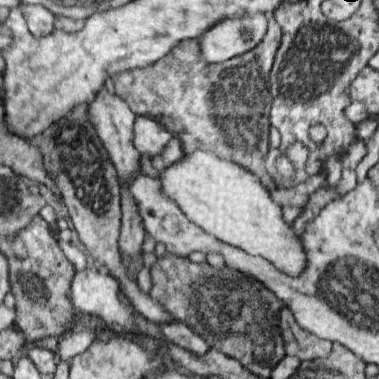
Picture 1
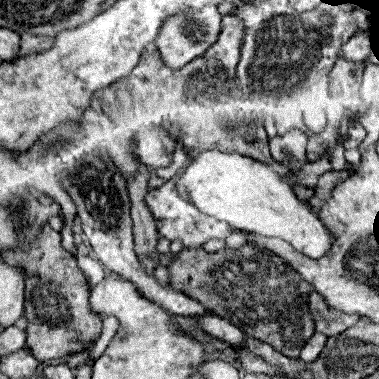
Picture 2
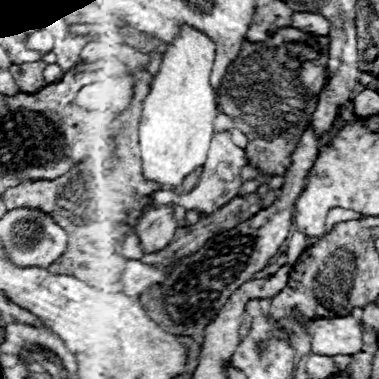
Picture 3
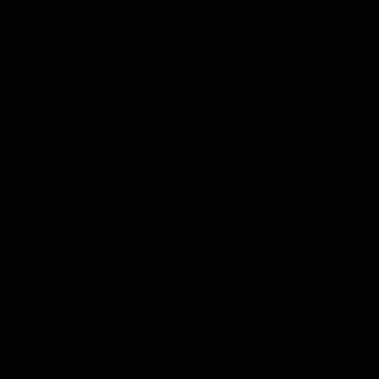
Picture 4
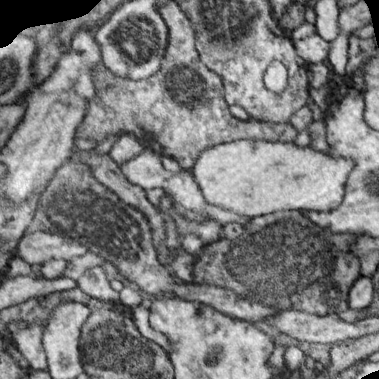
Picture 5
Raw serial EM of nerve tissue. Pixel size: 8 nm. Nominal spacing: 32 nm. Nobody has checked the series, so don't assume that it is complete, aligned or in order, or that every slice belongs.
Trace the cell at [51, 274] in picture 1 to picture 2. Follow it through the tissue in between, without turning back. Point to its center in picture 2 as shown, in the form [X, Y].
[57, 296]

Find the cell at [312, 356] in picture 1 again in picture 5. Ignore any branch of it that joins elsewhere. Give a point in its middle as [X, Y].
[369, 250]

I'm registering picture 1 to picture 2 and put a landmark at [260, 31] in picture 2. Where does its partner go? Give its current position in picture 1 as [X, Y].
[296, 38]

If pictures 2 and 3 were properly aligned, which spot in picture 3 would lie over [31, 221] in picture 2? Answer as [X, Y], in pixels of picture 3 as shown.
[271, 326]

